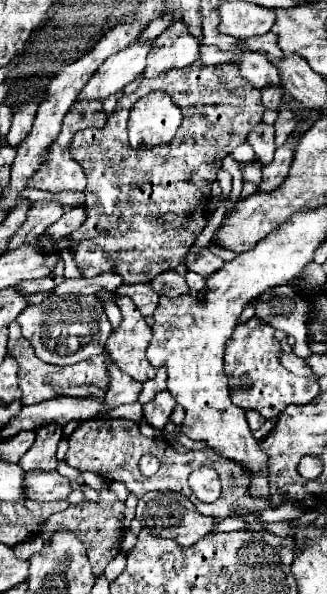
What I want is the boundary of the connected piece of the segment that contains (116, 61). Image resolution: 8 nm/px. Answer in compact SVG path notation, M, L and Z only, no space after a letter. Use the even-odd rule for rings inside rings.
M154 40L134 42L118 54L112 54L100 70L90 78L78 98L102 98L120 92L128 82L140 76L146 68L146 56L154 48Z

